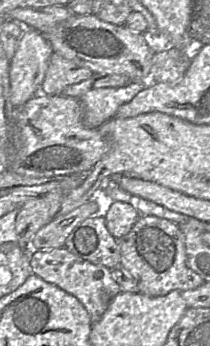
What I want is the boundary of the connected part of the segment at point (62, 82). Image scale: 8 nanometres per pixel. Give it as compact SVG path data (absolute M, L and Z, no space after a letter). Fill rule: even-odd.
M53 52L40 92L49 96L62 95L70 85L88 80L93 72Z

